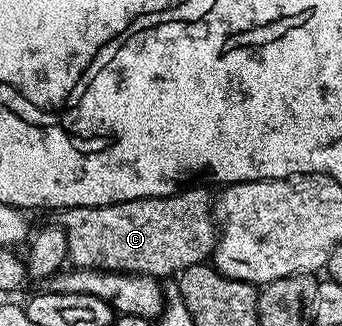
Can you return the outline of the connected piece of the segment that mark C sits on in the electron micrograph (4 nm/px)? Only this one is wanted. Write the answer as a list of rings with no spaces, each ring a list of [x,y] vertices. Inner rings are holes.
[[[204,186],[185,187],[175,196],[127,200],[101,208],[66,208],[59,216],[58,224],[64,229],[68,243],[67,259],[78,268],[136,273],[157,278],[175,277],[190,266],[205,263],[216,251],[218,224],[214,219],[214,196]]]

